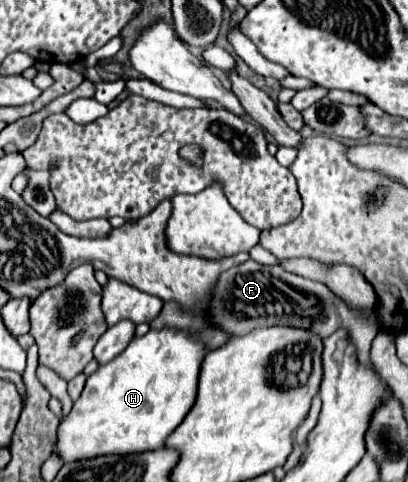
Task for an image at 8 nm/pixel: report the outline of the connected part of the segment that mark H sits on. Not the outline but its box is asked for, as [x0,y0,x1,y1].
[53,328,203,462]

